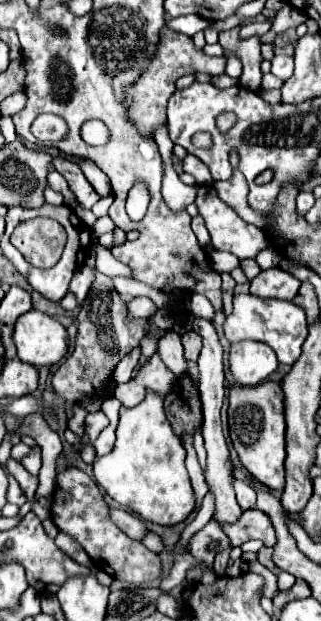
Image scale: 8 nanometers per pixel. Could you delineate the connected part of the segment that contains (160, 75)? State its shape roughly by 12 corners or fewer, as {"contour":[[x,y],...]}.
{"contour":[[160,31],[140,81],[128,87],[130,117],[152,135],[166,121],[176,79],[224,75],[226,57],[206,57],[192,37]]}

